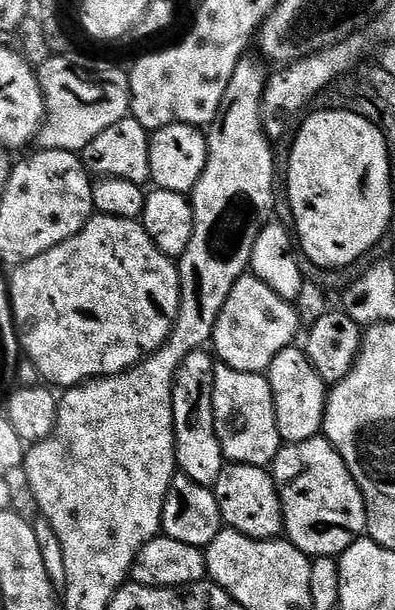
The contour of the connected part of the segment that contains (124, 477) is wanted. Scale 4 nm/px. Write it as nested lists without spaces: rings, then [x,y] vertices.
[[[243,61],[235,69],[235,73],[229,82],[227,89],[226,104],[223,108],[223,114],[220,116],[219,124],[221,128],[211,135],[211,154],[207,165],[203,169],[203,177],[194,185],[191,192],[191,202],[194,211],[194,233],[190,243],[187,245],[185,254],[179,259],[179,270],[181,273],[181,312],[177,315],[177,322],[173,325],[173,332],[169,335],[166,343],[161,350],[153,352],[144,362],[137,366],[128,368],[126,371],[117,375],[107,375],[104,377],[94,377],[80,386],[68,388],[64,392],[65,400],[60,400],[57,414],[55,416],[55,426],[52,428],[50,438],[46,441],[45,447],[37,447],[33,452],[31,450],[24,456],[23,471],[29,474],[29,487],[33,490],[33,499],[37,502],[37,512],[32,512],[28,516],[35,524],[35,536],[43,537],[54,533],[59,541],[61,553],[59,559],[67,565],[69,573],[68,583],[73,592],[79,593],[80,590],[93,581],[99,579],[109,579],[115,585],[122,584],[126,575],[130,572],[131,564],[141,546],[147,541],[157,538],[161,531],[161,514],[165,498],[169,492],[169,487],[173,484],[174,475],[178,474],[177,454],[175,453],[175,413],[173,412],[173,383],[177,379],[177,370],[186,356],[194,350],[202,350],[212,342],[214,325],[217,323],[219,313],[223,305],[227,305],[227,296],[231,294],[231,289],[235,289],[235,281],[243,277],[251,267],[251,253],[255,249],[255,241],[259,241],[259,233],[272,222],[275,209],[275,189],[277,187],[277,163],[273,160],[273,147],[269,144],[269,139],[265,136],[265,127],[261,124],[263,118],[263,96],[266,91],[267,75],[261,71],[256,71],[249,64],[249,61]]]

